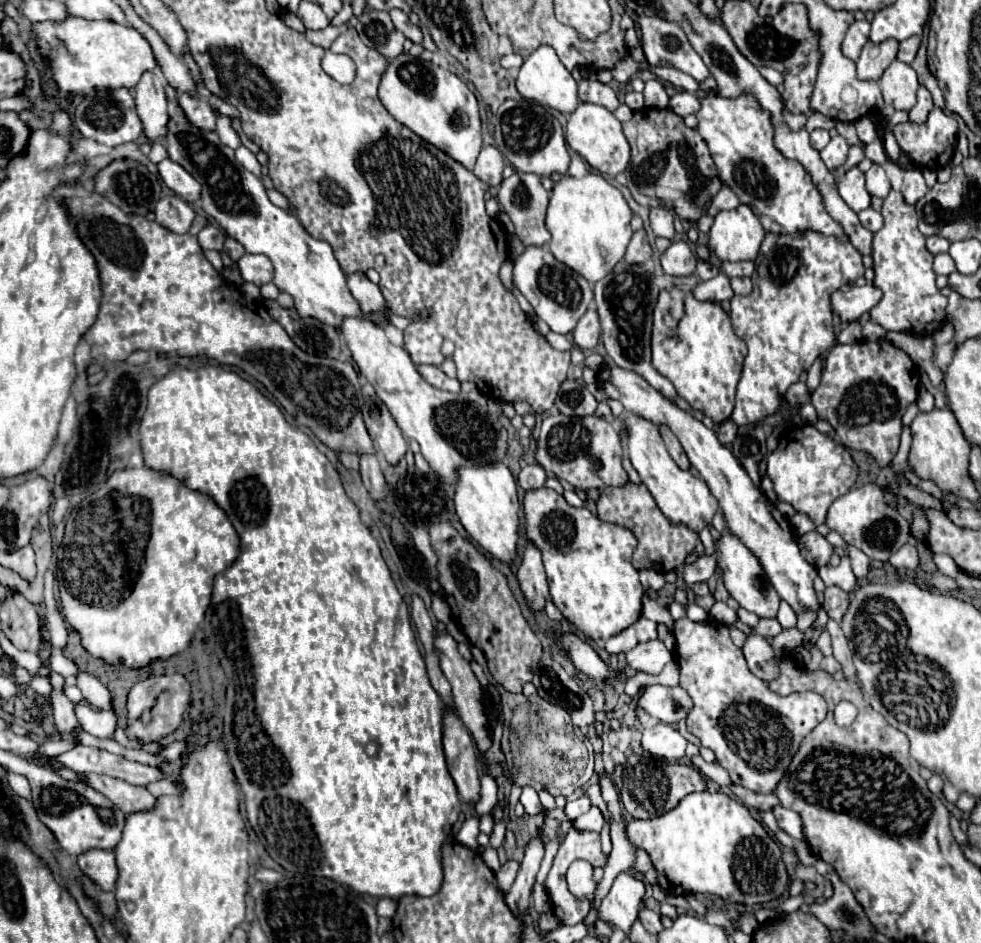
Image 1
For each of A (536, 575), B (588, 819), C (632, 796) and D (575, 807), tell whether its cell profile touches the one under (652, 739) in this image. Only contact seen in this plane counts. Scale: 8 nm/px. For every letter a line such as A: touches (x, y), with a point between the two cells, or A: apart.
A: apart
B: apart
C: touches (662, 758)
D: apart

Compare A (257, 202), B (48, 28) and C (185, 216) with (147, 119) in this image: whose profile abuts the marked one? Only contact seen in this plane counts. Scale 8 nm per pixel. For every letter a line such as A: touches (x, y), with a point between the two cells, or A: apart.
A: touches (168, 122)
B: touches (142, 75)
C: apart

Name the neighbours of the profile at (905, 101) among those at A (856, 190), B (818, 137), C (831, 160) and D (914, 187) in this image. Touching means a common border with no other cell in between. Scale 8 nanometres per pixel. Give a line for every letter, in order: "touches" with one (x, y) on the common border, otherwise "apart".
A: apart
B: apart
C: apart
D: apart

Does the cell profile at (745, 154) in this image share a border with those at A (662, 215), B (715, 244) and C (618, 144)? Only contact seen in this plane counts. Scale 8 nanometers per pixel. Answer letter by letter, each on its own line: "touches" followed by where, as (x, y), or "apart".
A: apart
B: touches (755, 215)
C: apart

